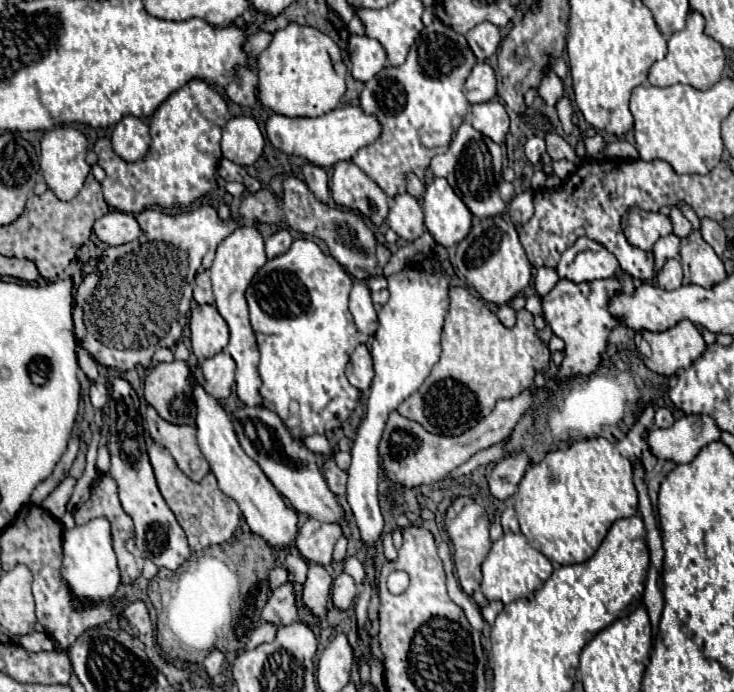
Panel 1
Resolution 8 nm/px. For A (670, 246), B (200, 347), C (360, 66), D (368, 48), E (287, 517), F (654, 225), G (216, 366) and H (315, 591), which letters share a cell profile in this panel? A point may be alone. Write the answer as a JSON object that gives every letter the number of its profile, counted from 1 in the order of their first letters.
{"A":1,"B":2,"C":3,"D":3,"E":4,"F":5,"G":6,"H":7}

